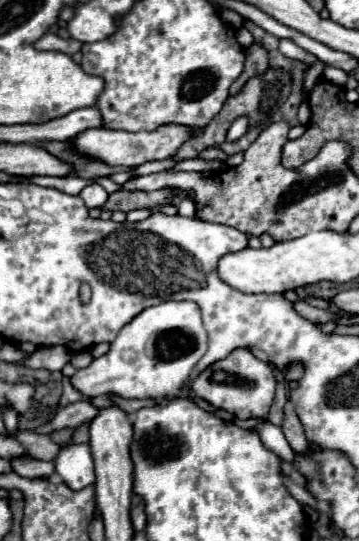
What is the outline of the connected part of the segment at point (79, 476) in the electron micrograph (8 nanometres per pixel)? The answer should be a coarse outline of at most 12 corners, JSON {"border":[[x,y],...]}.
{"border":[[88,444],[64,448],[56,472],[72,488],[94,484]]}

